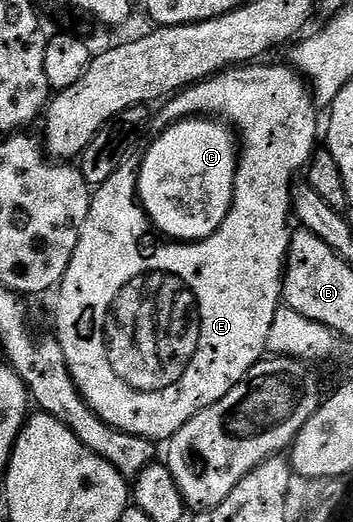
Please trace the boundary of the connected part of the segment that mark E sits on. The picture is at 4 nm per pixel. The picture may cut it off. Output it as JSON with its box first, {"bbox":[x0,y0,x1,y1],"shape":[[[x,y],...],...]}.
{"bbox":[54,63,322,443],"shape":[[[249,63],[247,65],[238,65],[231,69],[224,69],[220,73],[215,73],[212,77],[207,77],[204,81],[199,81],[196,85],[188,85],[186,88],[181,89],[179,93],[173,93],[159,106],[160,110],[151,114],[147,132],[152,135],[157,135],[166,131],[169,127],[175,124],[176,121],[181,118],[189,117],[209,117],[215,119],[223,119],[235,132],[238,134],[239,140],[242,142],[242,148],[238,153],[238,160],[236,162],[236,178],[234,179],[233,187],[233,201],[232,206],[229,209],[229,213],[225,217],[225,221],[212,235],[203,241],[190,241],[187,243],[181,243],[177,240],[162,239],[161,234],[153,228],[151,219],[147,216],[144,210],[141,208],[141,204],[137,198],[137,173],[140,170],[141,162],[137,160],[135,156],[129,155],[127,159],[122,163],[122,167],[118,167],[118,171],[114,171],[114,175],[110,175],[110,179],[106,179],[104,185],[99,186],[93,192],[92,206],[90,211],[86,215],[86,223],[82,223],[82,231],[78,235],[78,247],[74,247],[74,255],[70,259],[70,263],[66,267],[64,272],[64,278],[60,280],[58,286],[58,294],[60,298],[56,301],[56,330],[54,330],[54,336],[59,341],[62,347],[62,355],[66,355],[66,363],[70,367],[70,375],[74,379],[74,383],[78,387],[78,391],[86,399],[86,403],[94,412],[96,412],[101,419],[106,423],[110,423],[110,427],[114,427],[118,431],[126,431],[130,435],[138,435],[139,437],[145,437],[146,440],[153,443],[167,442],[174,434],[182,427],[186,427],[186,423],[190,423],[190,419],[194,419],[194,415],[201,413],[206,407],[210,407],[214,403],[218,403],[218,399],[222,399],[222,395],[226,395],[226,391],[230,391],[236,386],[242,378],[250,371],[250,367],[254,367],[262,358],[269,352],[268,340],[270,339],[270,327],[274,324],[274,315],[276,310],[281,308],[282,294],[284,291],[284,265],[288,261],[288,248],[292,242],[293,230],[288,229],[288,220],[293,220],[294,214],[292,212],[292,190],[294,188],[294,182],[297,180],[296,173],[303,174],[309,161],[312,160],[312,154],[316,152],[318,148],[318,142],[316,142],[316,132],[321,132],[322,125],[316,122],[316,112],[318,112],[318,106],[314,100],[313,94],[310,92],[309,86],[302,80],[301,74],[297,72],[291,64],[285,63],[285,65],[264,65],[265,63]]]}

